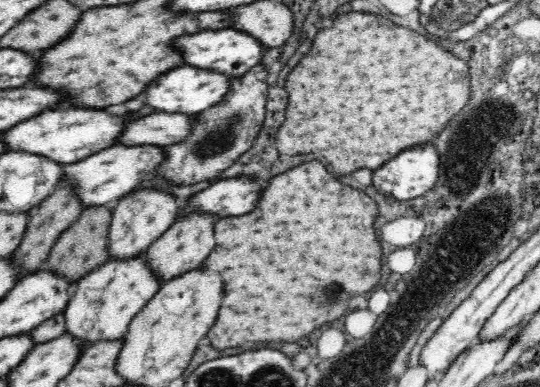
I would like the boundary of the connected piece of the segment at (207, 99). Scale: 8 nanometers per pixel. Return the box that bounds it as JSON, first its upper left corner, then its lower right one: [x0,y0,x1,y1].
[142,66,234,115]

